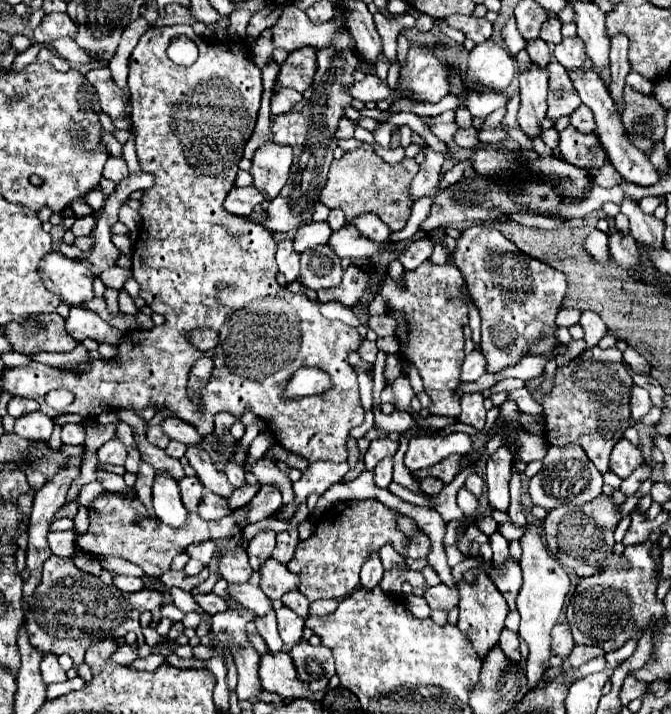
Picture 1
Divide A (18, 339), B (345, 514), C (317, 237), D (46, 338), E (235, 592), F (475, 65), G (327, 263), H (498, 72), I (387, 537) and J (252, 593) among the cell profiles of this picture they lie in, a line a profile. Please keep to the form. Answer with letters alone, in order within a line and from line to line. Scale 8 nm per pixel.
A D
B I
C
E J
F H
G

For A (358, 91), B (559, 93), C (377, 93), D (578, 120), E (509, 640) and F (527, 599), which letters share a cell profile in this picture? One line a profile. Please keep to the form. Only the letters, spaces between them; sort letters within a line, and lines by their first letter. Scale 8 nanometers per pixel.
A C
B
D
E
F

